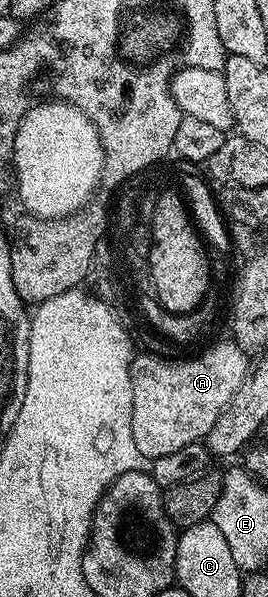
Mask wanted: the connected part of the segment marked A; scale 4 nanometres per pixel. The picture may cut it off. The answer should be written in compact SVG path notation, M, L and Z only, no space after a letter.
M233 341L214 343L195 359L161 359L135 354L130 361L132 441L144 457L156 460L184 445L205 440L248 374L247 352Z

